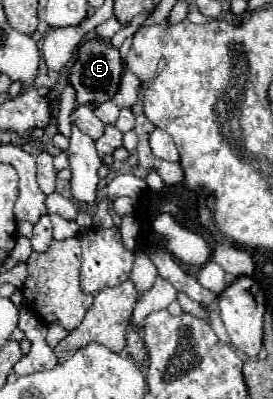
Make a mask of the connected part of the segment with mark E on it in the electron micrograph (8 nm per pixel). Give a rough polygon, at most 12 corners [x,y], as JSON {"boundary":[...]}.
{"boundary":[[85,40],[69,70],[75,106],[97,108],[121,84],[119,48]]}

